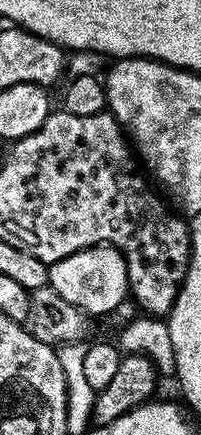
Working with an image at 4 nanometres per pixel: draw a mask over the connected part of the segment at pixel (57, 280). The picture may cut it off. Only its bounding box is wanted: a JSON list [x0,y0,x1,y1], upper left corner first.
[49,244,129,316]

